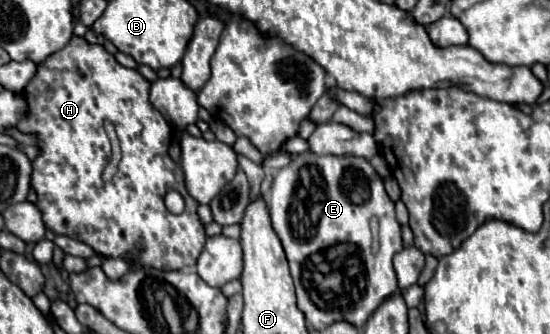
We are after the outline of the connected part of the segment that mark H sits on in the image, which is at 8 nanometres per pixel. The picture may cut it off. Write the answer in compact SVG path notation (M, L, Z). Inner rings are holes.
M74 37L64 49L38 63L38 71L22 95L28 103L28 113L18 121L16 129L36 137L38 155L32 161L32 189L38 195L36 207L42 213L46 229L90 245L100 257L128 259L130 251L138 251L138 257L130 259L130 269L154 267L160 271L180 271L196 265L206 243L204 225L196 213L198 201L186 191L182 169L168 155L174 131L150 103L150 81L142 73L122 67L102 45ZM104 119L114 123L122 151L118 171L108 181L102 173L112 161L112 143L104 131ZM172 189L182 193L186 201L186 209L180 215L172 215L168 209L164 211L164 195Z

